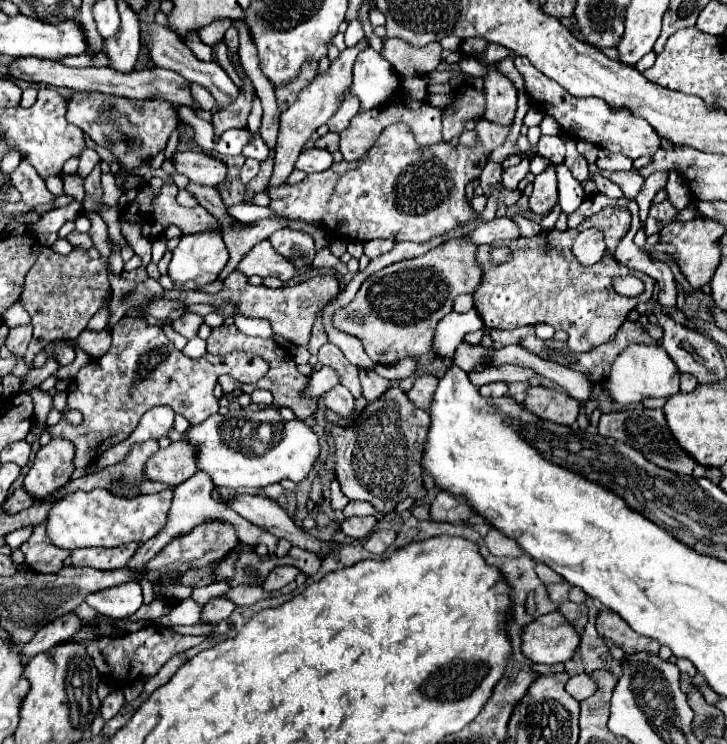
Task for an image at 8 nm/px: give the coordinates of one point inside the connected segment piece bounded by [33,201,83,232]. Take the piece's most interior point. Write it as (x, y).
(52, 221)

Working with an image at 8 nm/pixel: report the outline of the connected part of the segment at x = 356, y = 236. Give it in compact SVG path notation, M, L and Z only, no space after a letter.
M479 120L475 134L479 138L475 146L451 146L449 142L419 146L405 122L391 124L363 160L333 164L323 172L307 174L295 186L269 188L269 208L277 216L317 224L327 232L345 226L345 240L351 242L369 242L373 238L425 242L477 216L467 204L465 188L481 174L489 154L505 142L509 126Z

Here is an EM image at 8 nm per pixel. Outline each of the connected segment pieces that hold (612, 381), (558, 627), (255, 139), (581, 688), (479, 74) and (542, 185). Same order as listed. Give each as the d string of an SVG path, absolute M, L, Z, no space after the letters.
M629 344L611 364L611 374L601 380L601 390L619 406L643 402L645 398L669 398L679 392L679 372L665 348L659 344Z
M559 612L539 616L537 620L533 620L533 624L527 624L521 632L521 652L531 662L539 662L539 664L567 662L577 646L579 646L579 634L571 624L565 624L565 618Z
M259 132L251 136L251 140L249 140L249 144L243 148L241 156L245 156L245 158L255 158L255 160L265 160L265 156L269 156L269 148L267 148L267 144L263 142L263 138L261 138Z
M577 674L577 676L573 676L573 678L567 682L565 690L567 690L575 700L581 702L581 700L589 698L589 696L595 692L595 682L591 680L589 674Z
M467 56L459 62L459 66L461 68L461 71L473 76L475 78L483 78L485 79L487 76L487 69L483 68L478 61L472 57L472 56Z
M549 166L543 174L535 176L533 194L529 196L529 212L547 214L557 204L557 176L555 168Z

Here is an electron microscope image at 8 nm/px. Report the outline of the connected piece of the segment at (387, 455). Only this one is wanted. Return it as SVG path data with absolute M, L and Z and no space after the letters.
M393 386L385 392L381 400L367 404L365 412L359 416L359 420L351 428L345 430L345 428L333 426L331 434L335 440L335 460L337 460L335 474L337 474L341 492L349 500L367 500L381 514L391 514L397 502L405 500L407 496L421 500L425 496L425 486L421 480L421 454L423 454L423 444L429 432L429 422L431 422L429 414L413 406L407 394L399 386Z

